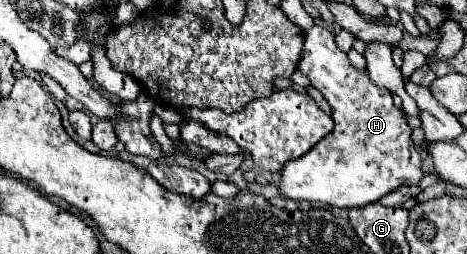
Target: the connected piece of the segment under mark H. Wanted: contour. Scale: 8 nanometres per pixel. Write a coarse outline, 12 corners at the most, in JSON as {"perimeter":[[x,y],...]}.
{"perimeter":[[305,32],[335,128],[281,168],[287,200],[377,202],[423,176],[403,110]]}

